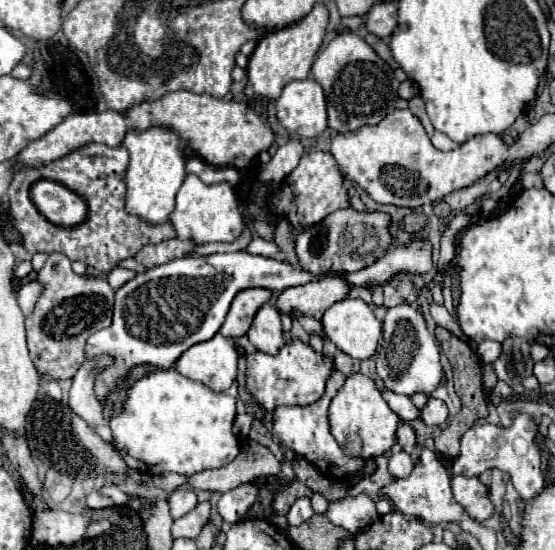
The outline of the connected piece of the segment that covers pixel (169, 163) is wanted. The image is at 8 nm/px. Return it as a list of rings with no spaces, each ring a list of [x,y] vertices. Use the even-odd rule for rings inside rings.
[[[147,128],[147,130],[127,130],[123,146],[129,150],[127,168],[127,212],[141,216],[151,224],[161,224],[169,220],[175,208],[175,194],[187,176],[186,159],[179,148],[179,134],[169,128]]]

